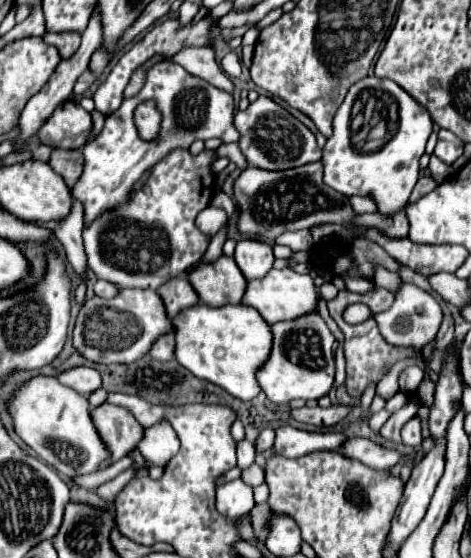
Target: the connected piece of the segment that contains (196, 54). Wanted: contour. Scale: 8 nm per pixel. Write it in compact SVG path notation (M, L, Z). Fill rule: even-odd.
M191 46L189 50L183 50L181 54L173 56L171 62L181 64L185 70L189 70L189 74L195 74L195 76L203 78L203 80L211 82L217 88L221 86L227 92L233 90L231 80L225 76L225 72L215 62L213 48L209 48L209 46L199 46L199 48Z

